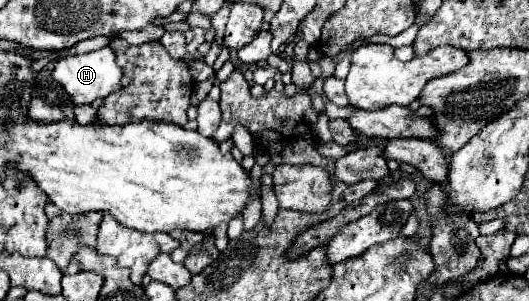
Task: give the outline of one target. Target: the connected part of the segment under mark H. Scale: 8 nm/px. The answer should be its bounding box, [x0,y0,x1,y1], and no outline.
[53,47,121,105]

